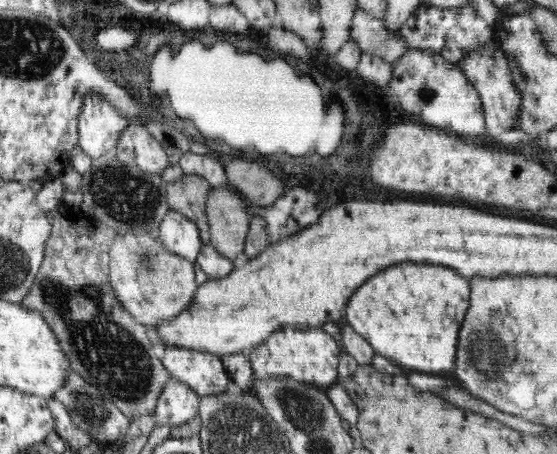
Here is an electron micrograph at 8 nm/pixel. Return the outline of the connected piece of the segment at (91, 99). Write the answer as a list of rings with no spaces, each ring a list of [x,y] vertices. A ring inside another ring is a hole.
[[[86,94],[78,116],[78,144],[92,159],[100,158],[116,148],[130,121],[99,94]]]

